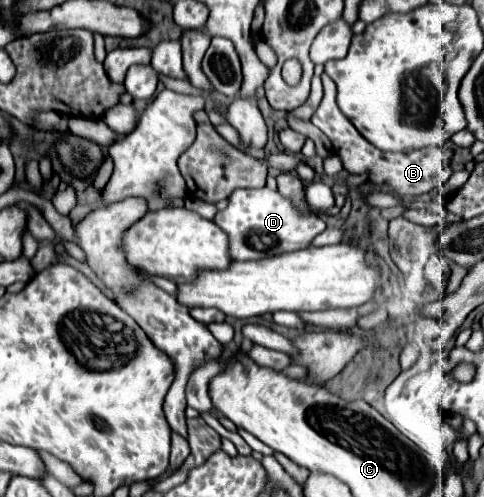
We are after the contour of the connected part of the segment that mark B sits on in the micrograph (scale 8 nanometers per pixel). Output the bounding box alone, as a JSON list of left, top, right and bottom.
[311,76,453,198]

